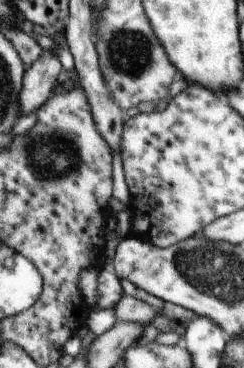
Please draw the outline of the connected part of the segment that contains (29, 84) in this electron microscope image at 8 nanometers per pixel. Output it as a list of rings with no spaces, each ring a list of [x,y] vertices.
[[[45,51],[41,53],[41,57],[29,67],[27,73],[24,75],[24,87],[20,93],[20,115],[30,115],[37,113],[56,88],[58,83],[57,77],[61,73],[62,65],[57,57],[55,51]]]

